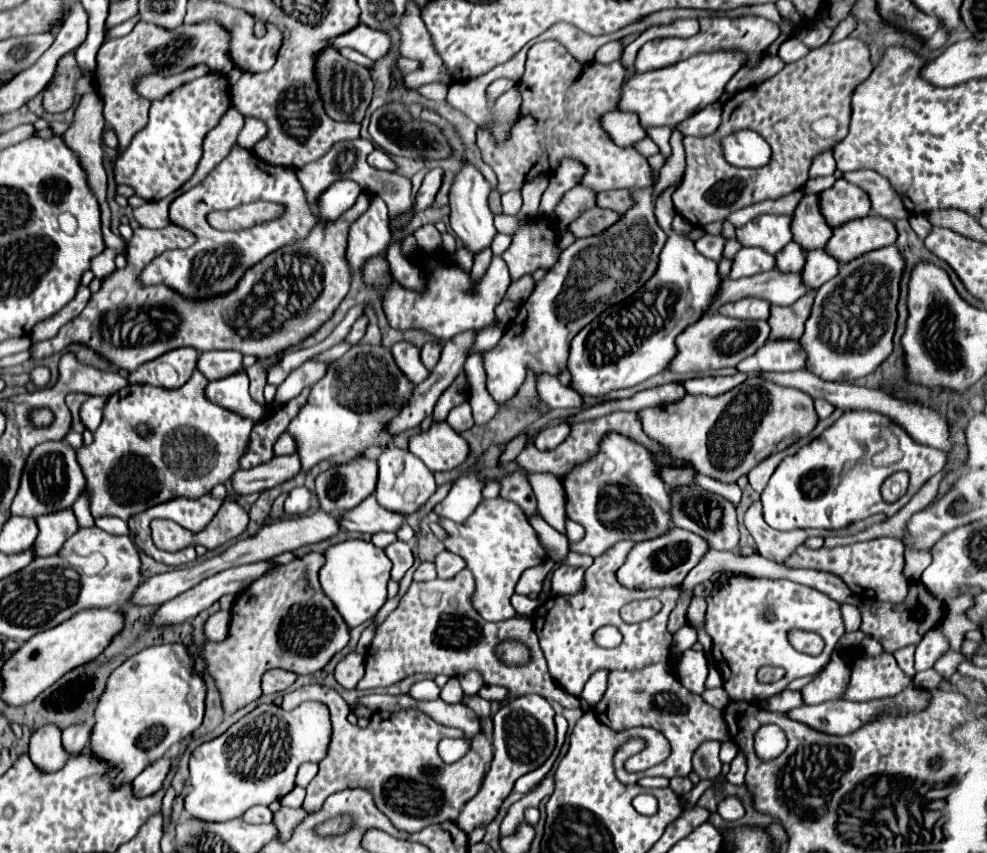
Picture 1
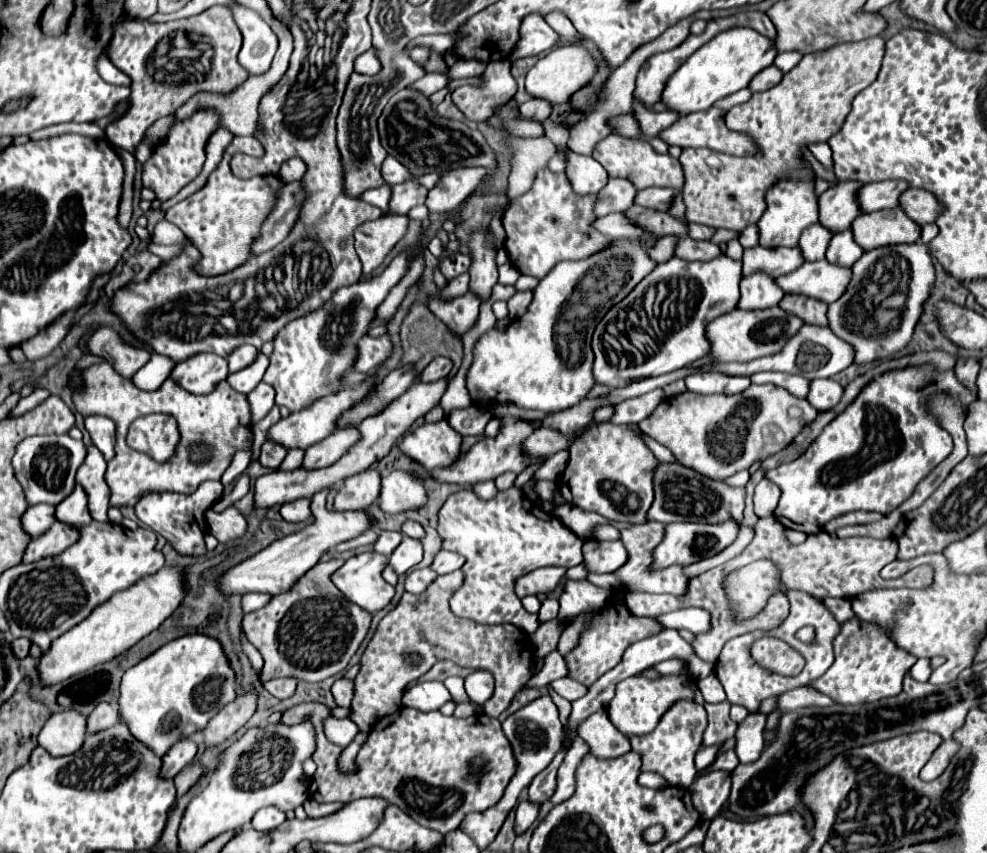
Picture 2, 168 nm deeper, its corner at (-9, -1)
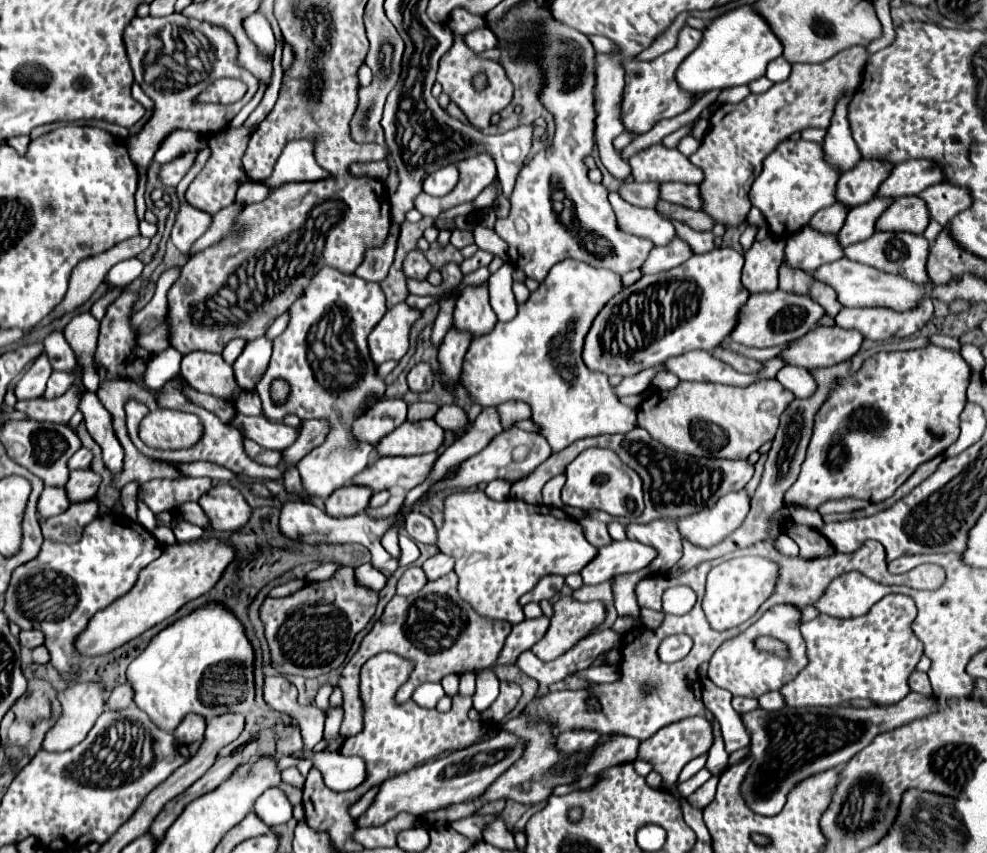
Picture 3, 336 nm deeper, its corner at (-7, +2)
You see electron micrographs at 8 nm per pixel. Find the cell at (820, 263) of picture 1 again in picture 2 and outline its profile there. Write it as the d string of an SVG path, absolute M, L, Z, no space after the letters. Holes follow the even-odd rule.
M845 229L835 235L835 239L827 247L827 261L837 265L851 267L859 257L863 255L863 249L853 239L853 231Z

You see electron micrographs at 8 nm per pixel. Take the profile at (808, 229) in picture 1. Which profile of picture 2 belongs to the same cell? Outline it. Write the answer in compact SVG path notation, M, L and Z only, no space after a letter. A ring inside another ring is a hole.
M839 181L819 195L819 223L825 223L825 227L835 233L849 229L853 219L861 215L861 207L857 203L857 193L861 187L863 183L857 181Z

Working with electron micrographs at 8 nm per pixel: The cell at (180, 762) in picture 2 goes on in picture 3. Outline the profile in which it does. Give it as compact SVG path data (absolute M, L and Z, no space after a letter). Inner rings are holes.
M189 714L187 720L183 720L179 724L179 728L175 728L173 736L175 736L175 746L189 746L195 740L201 740L205 732L205 720L197 714Z

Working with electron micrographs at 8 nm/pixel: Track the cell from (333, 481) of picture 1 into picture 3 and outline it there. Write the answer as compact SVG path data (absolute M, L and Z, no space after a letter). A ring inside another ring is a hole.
M347 484L343 488L337 488L327 500L325 500L325 510L333 518L343 518L343 516L357 516L361 514L371 498L373 490L367 486L359 484Z

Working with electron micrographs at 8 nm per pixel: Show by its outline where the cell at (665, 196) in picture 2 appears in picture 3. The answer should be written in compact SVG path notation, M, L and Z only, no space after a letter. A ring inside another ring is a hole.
M669 182L669 184L661 184L659 188L661 200L665 202L673 202L685 208L701 208L701 200L699 200L699 190L695 184L681 184L681 182Z

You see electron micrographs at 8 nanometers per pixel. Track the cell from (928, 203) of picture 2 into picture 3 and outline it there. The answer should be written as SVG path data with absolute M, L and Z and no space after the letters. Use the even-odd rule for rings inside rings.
M947 182L925 188L919 198L925 200L929 208L929 218L939 222L941 226L945 226L955 214L959 214L963 208L969 208L971 204L971 198L965 188L957 188Z

